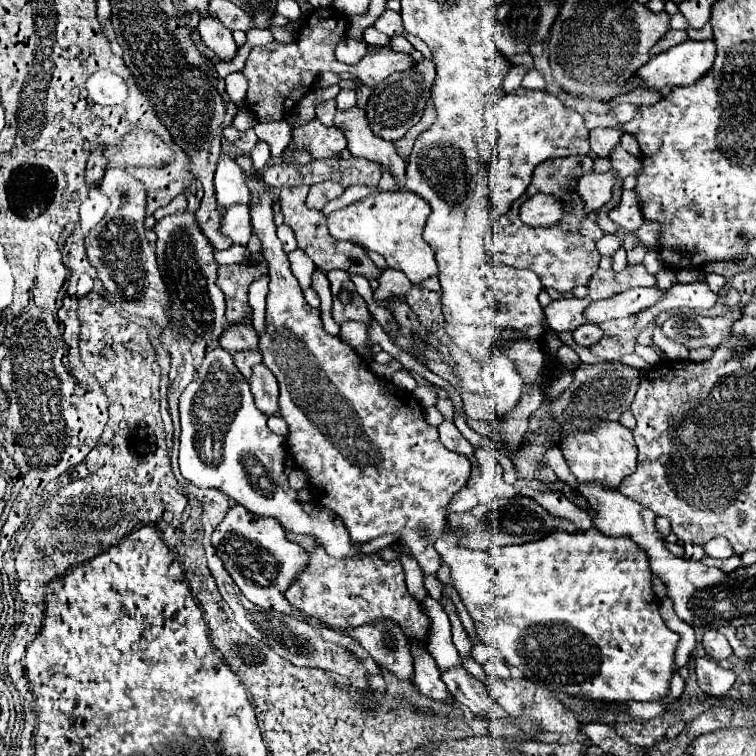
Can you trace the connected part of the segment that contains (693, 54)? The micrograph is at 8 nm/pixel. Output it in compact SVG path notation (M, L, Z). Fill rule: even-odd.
M686 39L684 43L656 55L640 69L642 83L660 91L664 85L690 85L698 81L716 59L714 39L694 41Z

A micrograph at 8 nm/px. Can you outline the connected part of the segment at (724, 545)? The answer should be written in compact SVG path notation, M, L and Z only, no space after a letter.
M722 537L710 539L710 541L704 545L704 549L706 549L706 555L710 555L710 557L714 557L714 559L726 559L726 557L730 557L730 555L734 553L734 549L730 547L730 543L728 543L726 539L722 539Z

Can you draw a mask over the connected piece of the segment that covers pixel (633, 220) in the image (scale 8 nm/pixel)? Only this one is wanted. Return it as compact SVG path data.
M634 189L630 191L622 191L622 201L618 207L614 207L610 211L610 219L620 225L622 229L626 229L630 235L636 233L636 229L642 227L642 213L640 213L640 207L638 207L638 195Z

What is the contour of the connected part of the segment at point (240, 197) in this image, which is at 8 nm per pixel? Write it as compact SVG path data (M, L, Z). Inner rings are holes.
M222 153L222 159L218 161L218 169L216 169L216 199L220 203L220 207L228 209L234 203L248 203L250 201L250 191L246 187L246 181L242 179L244 173L242 169L236 165L236 161Z

